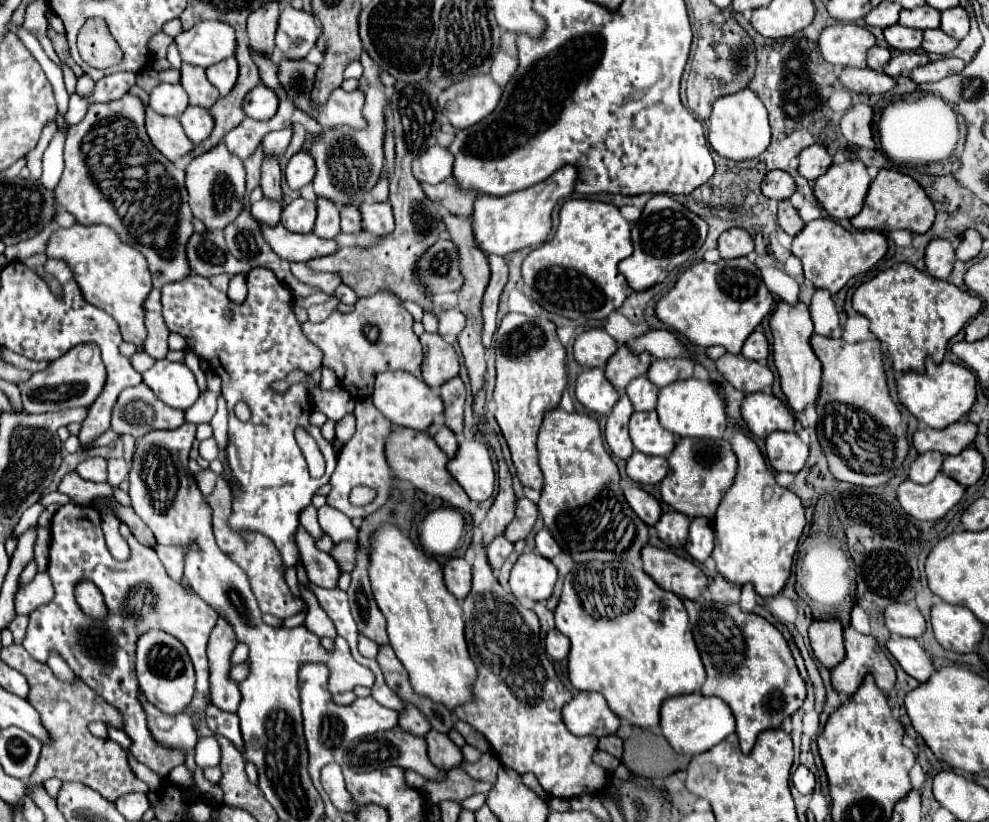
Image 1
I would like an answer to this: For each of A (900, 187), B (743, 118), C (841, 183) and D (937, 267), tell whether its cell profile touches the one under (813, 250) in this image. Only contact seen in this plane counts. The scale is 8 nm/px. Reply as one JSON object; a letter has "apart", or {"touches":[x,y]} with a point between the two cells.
{"A":{"touches":[867,229]},"B":"apart","C":{"touches":[830,217]},"D":"apart"}

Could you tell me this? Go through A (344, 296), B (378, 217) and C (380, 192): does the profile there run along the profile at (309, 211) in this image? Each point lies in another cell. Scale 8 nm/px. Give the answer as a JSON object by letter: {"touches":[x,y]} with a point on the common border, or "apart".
{"A":"apart","B":"apart","C":"apart"}

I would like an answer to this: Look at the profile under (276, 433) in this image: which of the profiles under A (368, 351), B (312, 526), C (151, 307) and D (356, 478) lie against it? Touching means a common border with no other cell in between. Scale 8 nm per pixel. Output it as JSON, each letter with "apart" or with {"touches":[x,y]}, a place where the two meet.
{"A":{"touches":[313,343]},"B":{"touches":[300,513]},"C":{"touches":[162,313]},"D":{"touches":[334,467]}}

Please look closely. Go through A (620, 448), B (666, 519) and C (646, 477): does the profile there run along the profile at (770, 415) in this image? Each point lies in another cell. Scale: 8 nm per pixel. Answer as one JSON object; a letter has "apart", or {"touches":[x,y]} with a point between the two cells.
{"A":"apart","B":"apart","C":"apart"}

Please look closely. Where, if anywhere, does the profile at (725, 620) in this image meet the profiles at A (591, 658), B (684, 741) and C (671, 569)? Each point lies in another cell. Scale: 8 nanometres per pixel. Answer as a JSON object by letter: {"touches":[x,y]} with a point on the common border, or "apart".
{"A":{"touches":[695,644]},"B":{"touches":[725,703]},"C":{"touches":[692,599]}}

